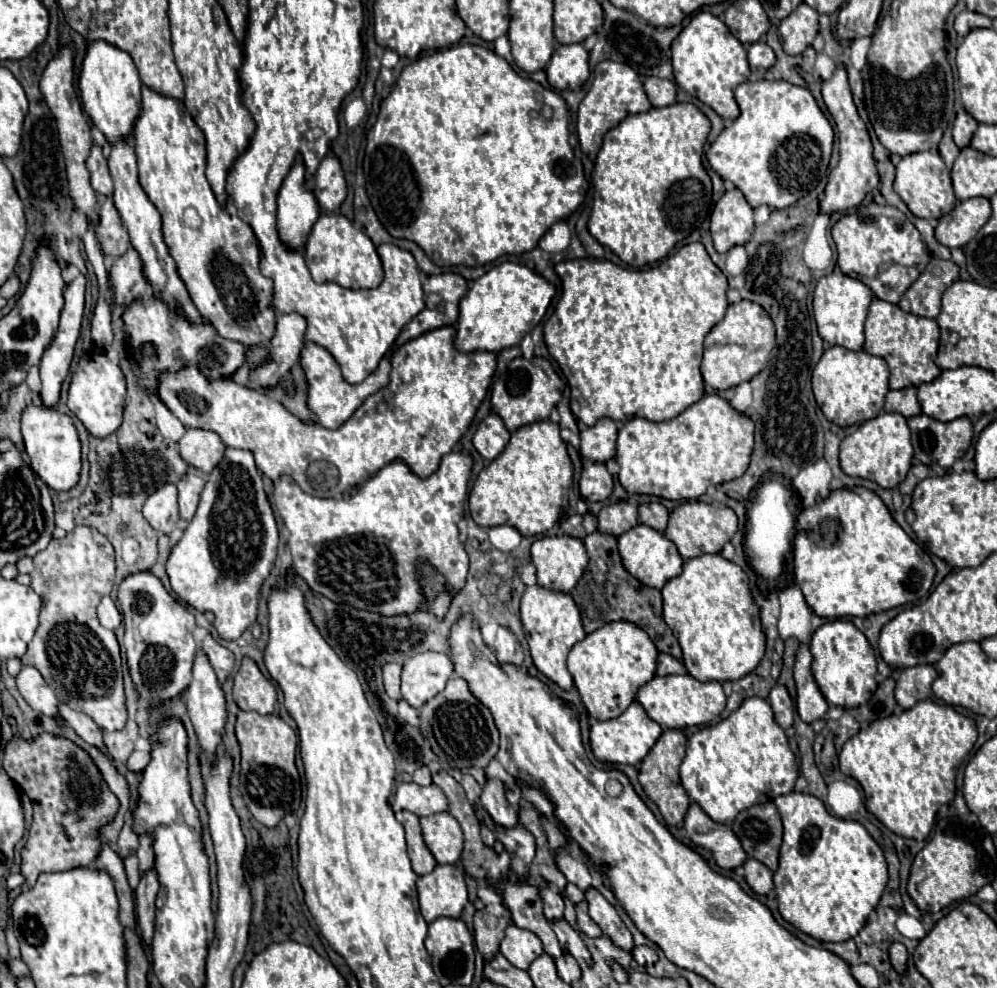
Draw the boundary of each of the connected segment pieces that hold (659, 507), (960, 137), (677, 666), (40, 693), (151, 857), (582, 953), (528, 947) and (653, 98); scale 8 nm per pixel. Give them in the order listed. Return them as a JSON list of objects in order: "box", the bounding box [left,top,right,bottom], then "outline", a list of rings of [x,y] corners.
[{"box":[639,502,669,532],"outline":[[[645,502],[639,506],[639,522],[659,532],[667,528],[667,518],[669,518],[669,510],[661,502]]]},{"box":[953,110,979,148],"outline":[[[965,110],[957,112],[957,120],[953,124],[953,140],[955,140],[955,144],[959,148],[969,146],[973,134],[977,130],[977,126],[979,126],[979,122],[969,112],[965,112]]]},{"box":[657,654,685,676],"outline":[[[659,654],[657,658],[657,676],[667,676],[667,674],[685,674],[685,666],[681,660],[673,658],[671,654]]]},{"box":[15,666,57,716],"outline":[[[23,666],[21,672],[15,676],[17,680],[17,688],[21,692],[21,696],[27,700],[27,704],[39,712],[43,712],[45,716],[57,716],[57,696],[53,694],[53,690],[45,684],[41,672],[37,672],[37,668],[33,666]]]},{"box":[137,834,155,870],"outline":[[[139,834],[139,848],[137,848],[137,858],[139,858],[139,870],[151,870],[155,864],[155,852],[153,852],[153,836],[151,834]]]},{"box":[549,918,591,962],"outline":[[[565,918],[553,920],[553,922],[549,922],[549,924],[551,924],[553,932],[557,934],[557,940],[559,940],[559,944],[561,944],[563,950],[567,950],[573,958],[583,958],[583,960],[587,960],[587,962],[591,960],[585,944],[583,944],[583,940],[581,940],[581,936],[579,936],[579,932],[577,932]]]},{"box":[501,924,543,970],"outline":[[[509,924],[505,938],[501,940],[501,954],[517,968],[527,970],[529,964],[543,954],[543,944],[537,934]]]},{"box":[645,76,677,108],"outline":[[[651,76],[645,80],[645,92],[649,96],[649,102],[653,108],[671,106],[677,100],[677,84],[673,80],[663,80],[657,76]]]}]

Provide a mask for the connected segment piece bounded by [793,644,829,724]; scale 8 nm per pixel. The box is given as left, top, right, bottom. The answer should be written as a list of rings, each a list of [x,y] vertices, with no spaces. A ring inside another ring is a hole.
[[[799,644],[793,674],[795,674],[795,684],[797,684],[797,712],[799,712],[801,720],[807,724],[823,718],[829,708],[825,696],[821,694],[821,690],[813,678],[811,664],[813,664],[813,656],[809,652],[809,646]]]

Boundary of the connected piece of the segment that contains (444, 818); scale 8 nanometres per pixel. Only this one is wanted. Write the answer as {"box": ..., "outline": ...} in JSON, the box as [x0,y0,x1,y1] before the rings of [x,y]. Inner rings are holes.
{"box":[421,812,463,864],"outline":[[[449,812],[421,818],[423,838],[439,864],[457,864],[463,852],[463,830]]]}

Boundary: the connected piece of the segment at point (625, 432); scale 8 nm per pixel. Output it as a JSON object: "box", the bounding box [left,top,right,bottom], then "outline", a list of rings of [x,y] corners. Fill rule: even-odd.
{"box":[617,394,755,500],"outline":[[[705,394],[699,402],[691,404],[683,414],[671,418],[671,420],[665,420],[665,422],[651,422],[647,418],[631,418],[629,422],[625,422],[625,426],[619,430],[619,438],[617,438],[617,462],[621,466],[619,470],[619,482],[621,486],[631,492],[631,494],[653,494],[653,496],[659,496],[659,498],[667,498],[667,500],[693,500],[693,498],[699,498],[707,492],[709,486],[717,486],[721,482],[729,482],[733,478],[739,478],[745,474],[747,466],[749,466],[749,460],[751,460],[751,452],[753,452],[753,430],[755,430],[755,424],[751,418],[747,418],[745,414],[737,412],[725,398],[721,398],[719,394]]]}

